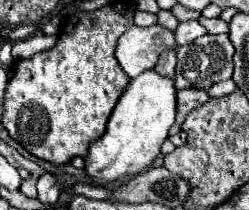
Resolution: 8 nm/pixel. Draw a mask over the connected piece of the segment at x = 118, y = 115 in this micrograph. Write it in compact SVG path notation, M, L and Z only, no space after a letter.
M156 70L142 72L138 78L130 80L114 106L104 136L90 146L84 158L88 176L96 182L112 182L126 174L140 174L160 154L160 146L168 138L172 122L176 122L174 78L166 78Z

